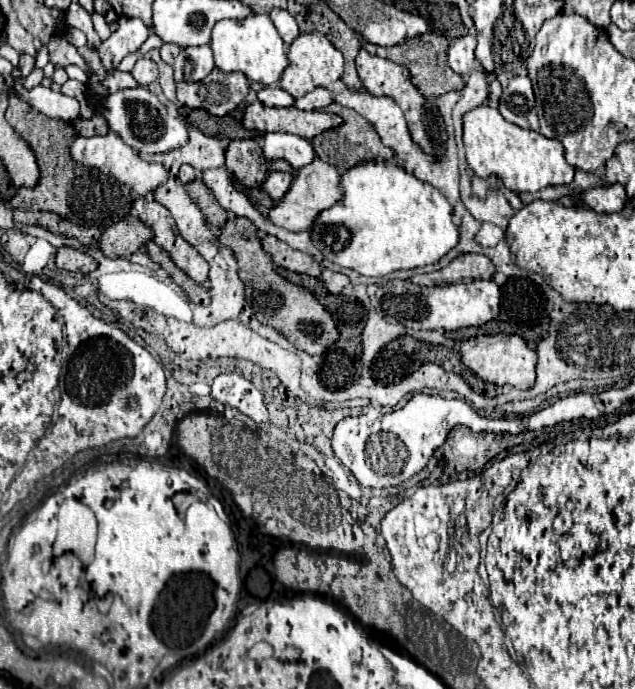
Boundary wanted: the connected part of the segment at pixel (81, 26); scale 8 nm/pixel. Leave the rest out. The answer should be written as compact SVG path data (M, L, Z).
M72 2L70 8L66 10L66 16L64 16L66 24L70 28L78 28L78 30L84 30L86 36L88 36L88 46L90 48L98 48L100 46L100 38L92 26L92 20L90 20L90 14L78 4L78 2Z

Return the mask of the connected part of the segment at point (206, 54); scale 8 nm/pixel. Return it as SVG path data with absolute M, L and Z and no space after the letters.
M208 46L182 48L174 60L174 80L176 82L200 82L214 68L214 56Z

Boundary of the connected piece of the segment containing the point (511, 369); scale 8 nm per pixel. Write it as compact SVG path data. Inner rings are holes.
M484 334L462 342L460 346L462 364L466 364L478 378L490 384L510 384L518 390L528 390L536 380L536 352L516 334Z

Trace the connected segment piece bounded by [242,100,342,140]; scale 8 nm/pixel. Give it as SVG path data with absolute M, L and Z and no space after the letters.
M260 100L244 106L242 126L258 132L290 132L300 138L312 140L324 130L336 128L342 118L328 112L304 112L294 106L290 108L270 108Z

